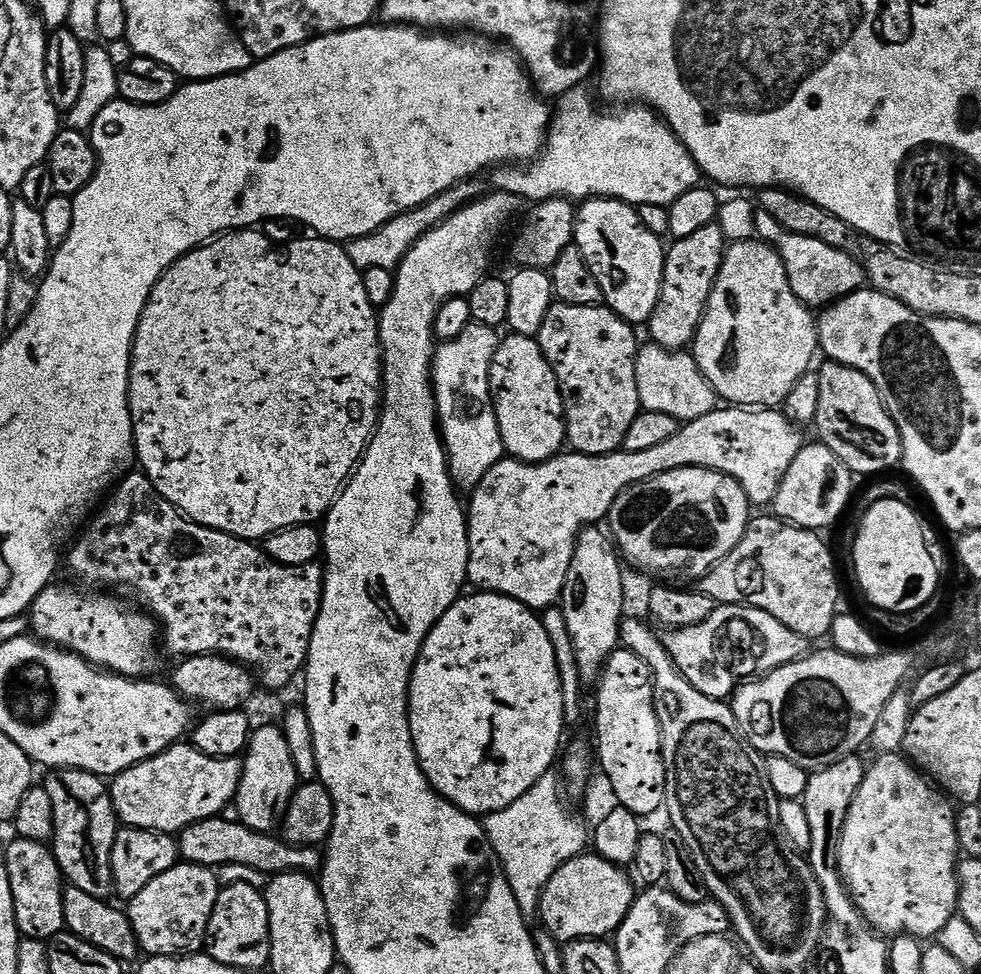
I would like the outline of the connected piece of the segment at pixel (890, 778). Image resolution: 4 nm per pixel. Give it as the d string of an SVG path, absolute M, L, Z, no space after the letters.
M880 754L875 759L867 765L862 786L858 786L858 794L854 794L854 802L840 831L840 843L834 853L840 878L852 903L873 929L881 933L936 938L952 916L957 915L960 902L958 861L962 853L956 833L957 809L952 808L953 801L903 755Z

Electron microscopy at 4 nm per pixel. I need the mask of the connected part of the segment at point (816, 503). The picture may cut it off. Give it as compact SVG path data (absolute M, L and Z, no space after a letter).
M805 443L798 458L790 462L790 470L786 470L786 478L782 478L782 486L778 486L778 494L771 502L771 511L787 524L825 530L847 510L852 500L852 480L853 473L825 444Z

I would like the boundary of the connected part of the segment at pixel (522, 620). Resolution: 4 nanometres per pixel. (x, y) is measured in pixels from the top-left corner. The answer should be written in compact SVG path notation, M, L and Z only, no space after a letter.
M479 590L461 595L442 614L442 618L430 630L430 634L422 642L420 653L416 659L416 665L412 671L412 681L408 684L408 721L410 722L410 734L414 742L414 750L418 754L418 762L421 770L426 774L432 788L449 800L456 808L461 808L469 816L483 818L492 812L506 810L510 802L518 802L542 774L553 771L552 764L561 755L560 739L564 736L566 725L564 722L564 707L562 706L562 682L558 678L558 662L554 662L554 646L550 646L550 637L546 635L544 621L533 609L527 608L522 602L518 602L509 596L503 596L497 592L482 592Z

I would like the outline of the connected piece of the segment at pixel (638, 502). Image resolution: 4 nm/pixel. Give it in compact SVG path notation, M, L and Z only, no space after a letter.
M683 468L627 488L608 511L606 524L627 563L644 572L681 572L699 578L742 542L748 511L748 495L734 478L709 468Z

